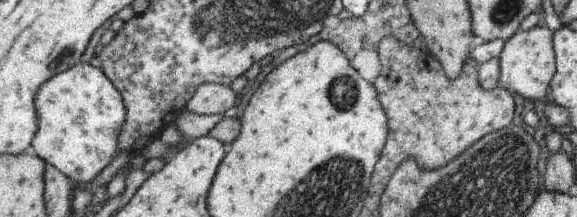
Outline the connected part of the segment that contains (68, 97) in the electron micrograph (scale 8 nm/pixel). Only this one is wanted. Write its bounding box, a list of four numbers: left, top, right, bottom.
[32,63,127,182]

